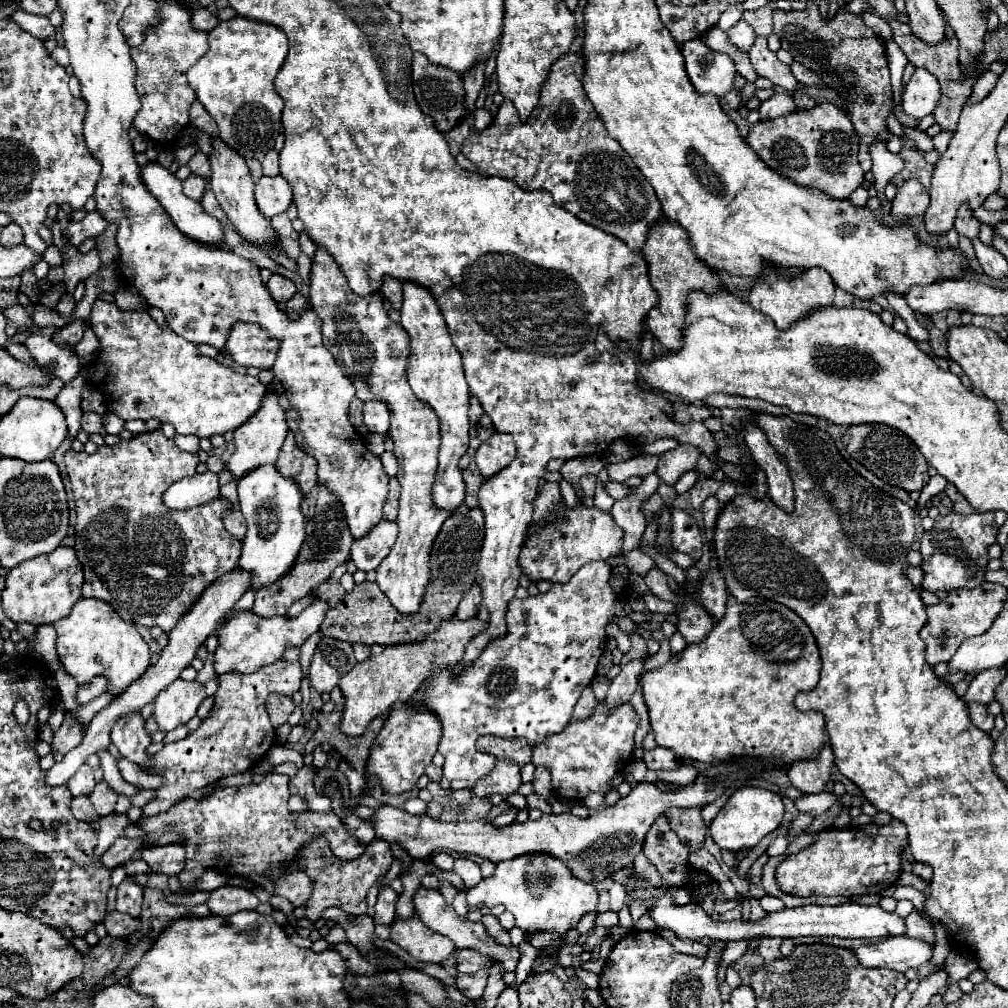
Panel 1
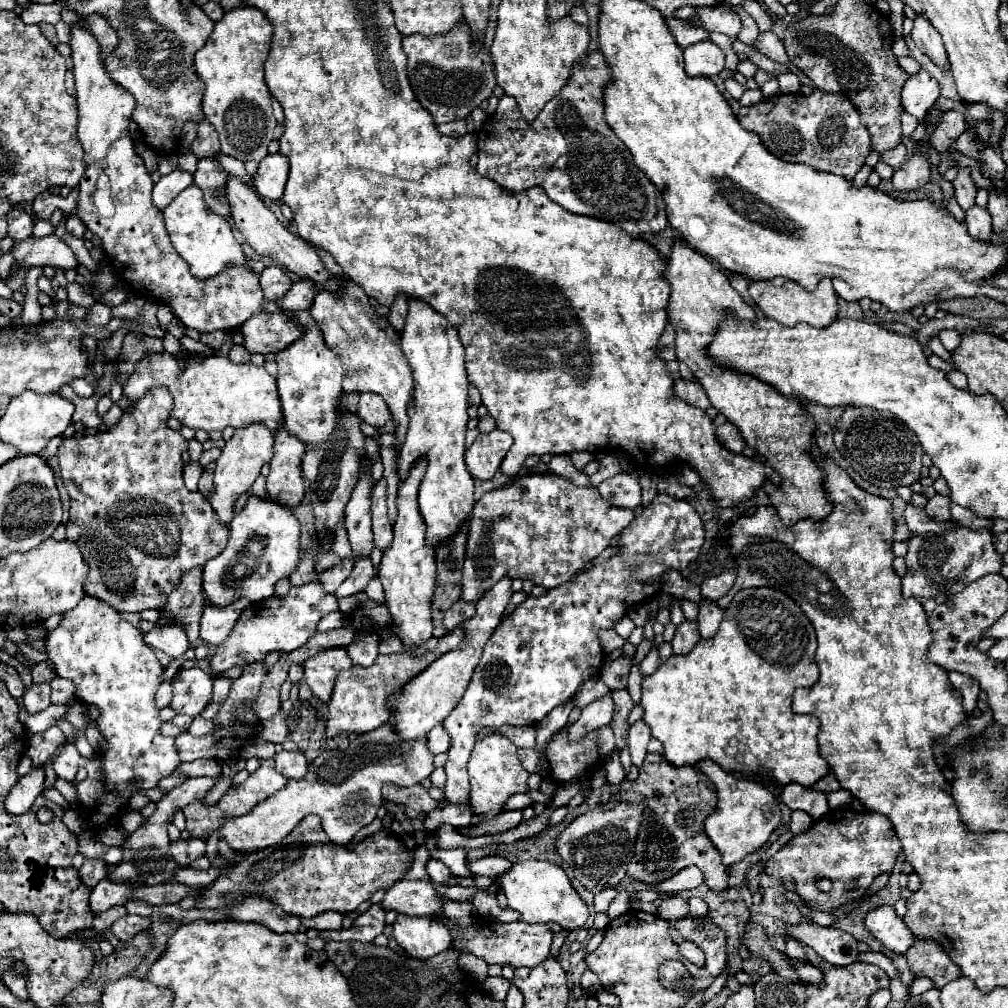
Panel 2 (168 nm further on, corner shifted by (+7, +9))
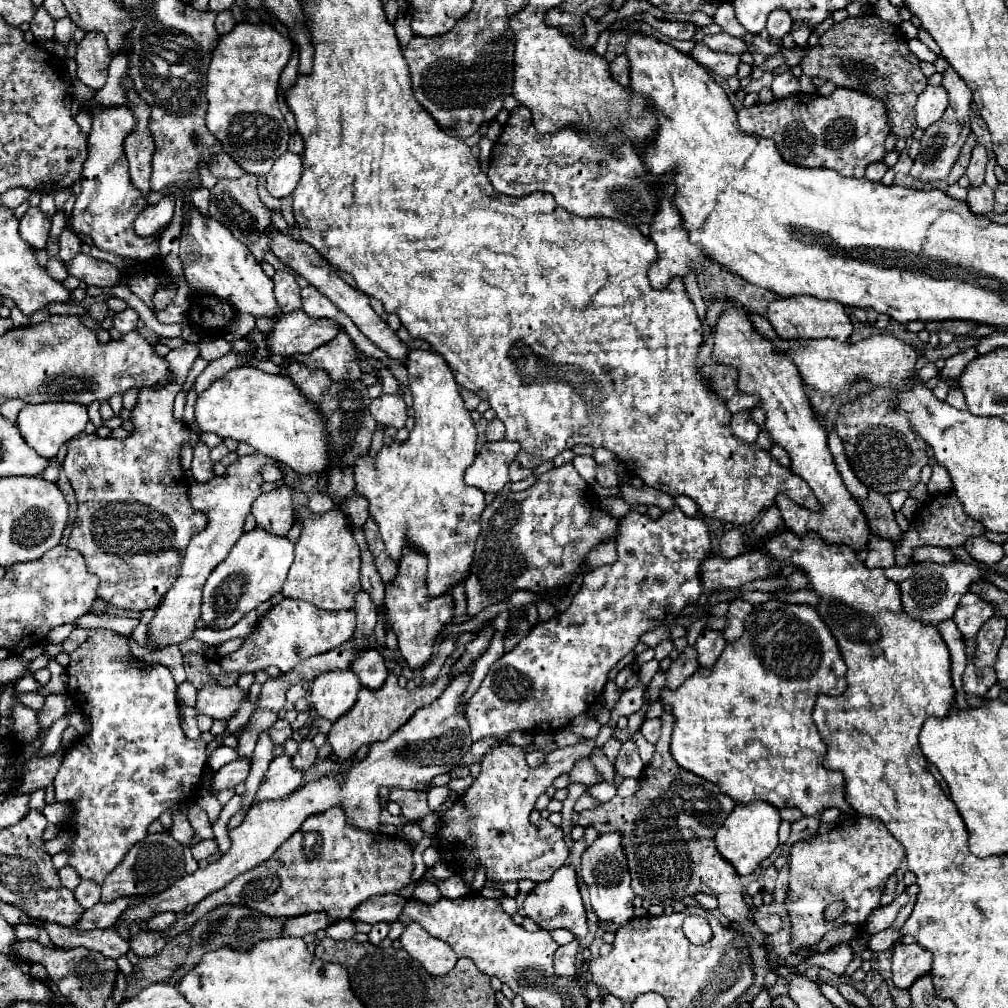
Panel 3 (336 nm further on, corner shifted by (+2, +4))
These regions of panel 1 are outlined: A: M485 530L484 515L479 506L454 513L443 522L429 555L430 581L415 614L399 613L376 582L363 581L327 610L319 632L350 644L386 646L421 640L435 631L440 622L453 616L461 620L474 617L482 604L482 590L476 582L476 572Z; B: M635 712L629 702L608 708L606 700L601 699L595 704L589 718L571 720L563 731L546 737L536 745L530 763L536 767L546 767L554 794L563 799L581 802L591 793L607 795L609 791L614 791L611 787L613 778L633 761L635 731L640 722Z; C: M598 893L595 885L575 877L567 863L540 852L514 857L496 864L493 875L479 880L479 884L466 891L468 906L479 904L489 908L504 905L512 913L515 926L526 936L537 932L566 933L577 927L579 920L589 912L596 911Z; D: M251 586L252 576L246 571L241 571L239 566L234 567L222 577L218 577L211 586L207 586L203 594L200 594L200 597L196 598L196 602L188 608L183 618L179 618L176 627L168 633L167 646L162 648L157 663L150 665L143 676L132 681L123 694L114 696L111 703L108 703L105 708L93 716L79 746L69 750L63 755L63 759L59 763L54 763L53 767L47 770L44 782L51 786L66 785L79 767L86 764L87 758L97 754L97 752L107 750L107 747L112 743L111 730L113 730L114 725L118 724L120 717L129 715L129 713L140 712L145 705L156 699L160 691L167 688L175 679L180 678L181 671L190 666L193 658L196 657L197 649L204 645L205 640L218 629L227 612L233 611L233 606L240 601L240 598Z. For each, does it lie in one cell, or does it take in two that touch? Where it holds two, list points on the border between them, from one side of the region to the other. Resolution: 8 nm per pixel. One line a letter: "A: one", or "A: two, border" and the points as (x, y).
A: two, border (475, 581), (462, 596), (455, 609), (455, 615)
B: one
C: one
D: one

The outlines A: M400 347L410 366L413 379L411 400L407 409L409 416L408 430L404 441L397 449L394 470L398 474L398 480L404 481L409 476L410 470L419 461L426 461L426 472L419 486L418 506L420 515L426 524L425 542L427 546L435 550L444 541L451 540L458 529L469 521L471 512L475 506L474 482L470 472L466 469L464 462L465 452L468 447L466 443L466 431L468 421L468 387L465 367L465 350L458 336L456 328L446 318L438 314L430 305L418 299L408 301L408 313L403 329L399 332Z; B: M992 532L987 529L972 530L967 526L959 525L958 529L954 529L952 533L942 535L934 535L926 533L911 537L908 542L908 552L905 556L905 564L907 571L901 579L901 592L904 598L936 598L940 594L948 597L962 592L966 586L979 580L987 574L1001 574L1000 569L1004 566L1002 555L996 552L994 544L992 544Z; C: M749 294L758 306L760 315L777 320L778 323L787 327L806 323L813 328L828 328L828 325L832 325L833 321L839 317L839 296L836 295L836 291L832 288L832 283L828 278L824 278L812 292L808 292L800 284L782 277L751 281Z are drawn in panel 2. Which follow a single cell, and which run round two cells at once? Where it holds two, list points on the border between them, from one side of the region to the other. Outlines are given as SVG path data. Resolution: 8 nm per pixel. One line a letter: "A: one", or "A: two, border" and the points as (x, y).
A: one
B: one
C: one

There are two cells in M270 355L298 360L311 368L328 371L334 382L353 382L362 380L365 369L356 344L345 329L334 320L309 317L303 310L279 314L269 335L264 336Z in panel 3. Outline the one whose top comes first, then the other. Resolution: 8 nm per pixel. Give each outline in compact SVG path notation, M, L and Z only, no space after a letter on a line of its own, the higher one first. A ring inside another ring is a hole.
M303 310L279 314L264 342L270 355L304 355L329 343L342 326L334 320L309 317Z
M344 328L338 330L335 338L329 343L320 345L311 353L292 356L292 360L298 360L311 368L328 371L334 382L353 382L362 380L365 369L361 364L361 355L356 344L346 333Z

